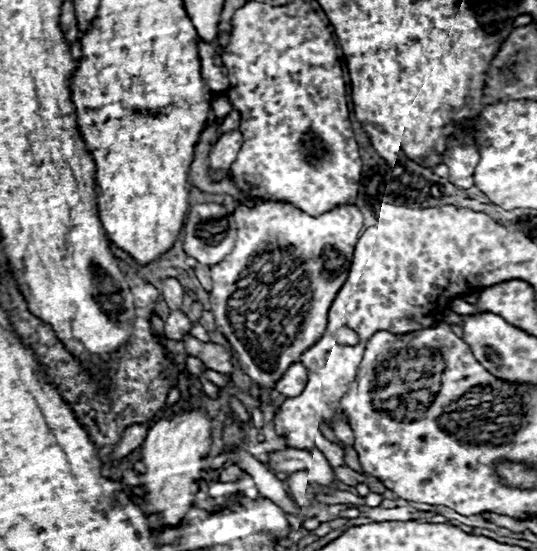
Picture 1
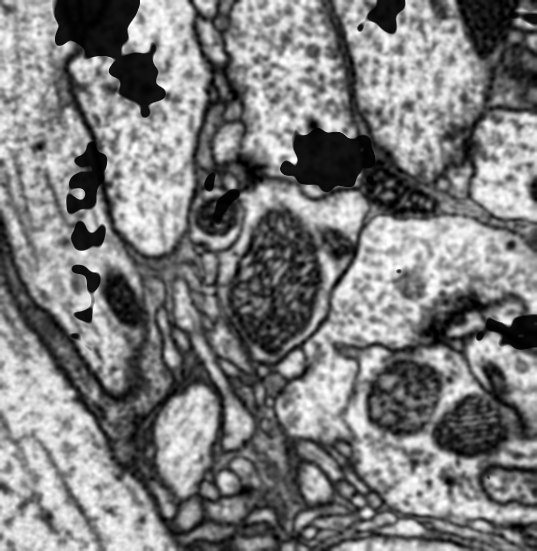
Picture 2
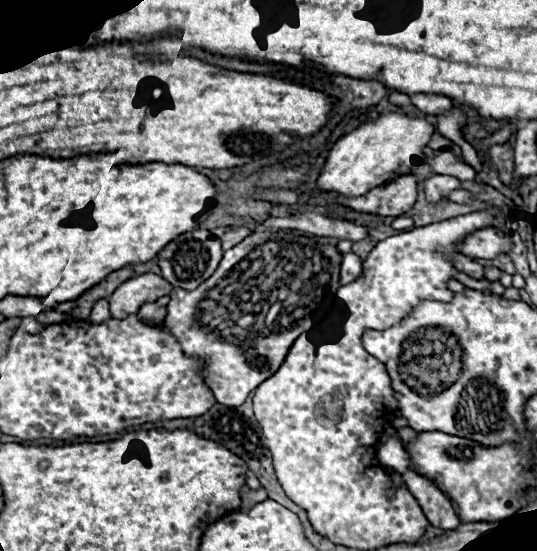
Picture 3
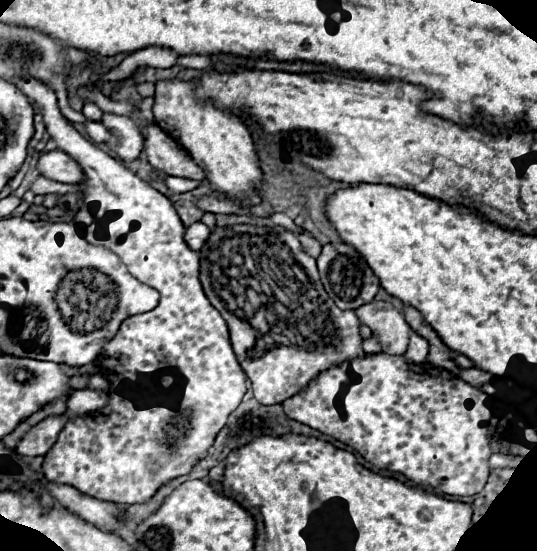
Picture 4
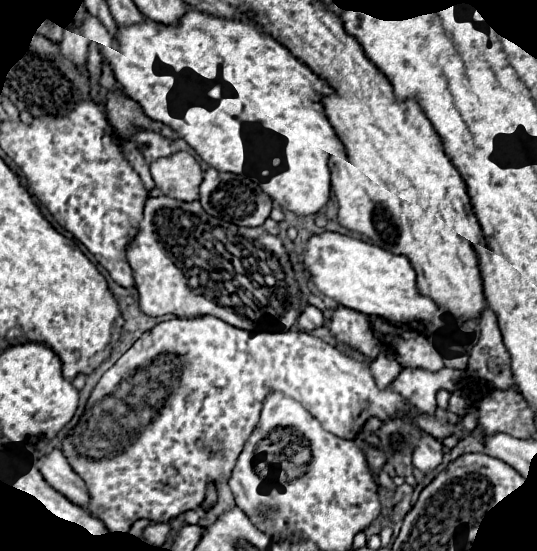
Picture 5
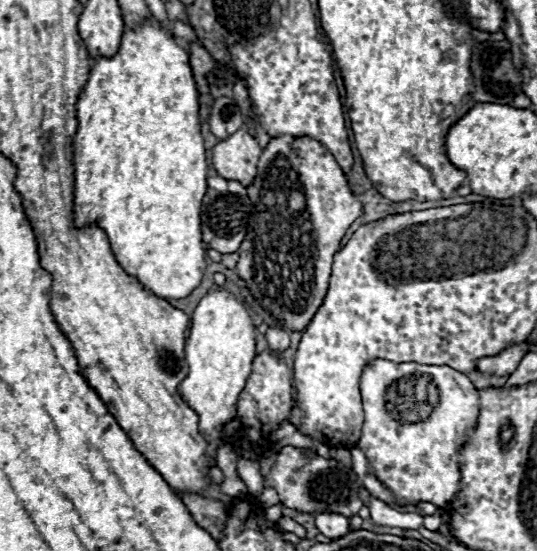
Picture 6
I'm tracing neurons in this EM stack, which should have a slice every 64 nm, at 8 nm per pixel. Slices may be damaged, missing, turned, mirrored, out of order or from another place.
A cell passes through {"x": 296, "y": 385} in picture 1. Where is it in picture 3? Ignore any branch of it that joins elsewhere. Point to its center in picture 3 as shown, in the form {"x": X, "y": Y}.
{"x": 352, "y": 266}

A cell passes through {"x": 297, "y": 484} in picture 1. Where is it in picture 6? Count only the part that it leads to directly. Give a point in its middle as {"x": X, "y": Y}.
{"x": 333, "y": 525}

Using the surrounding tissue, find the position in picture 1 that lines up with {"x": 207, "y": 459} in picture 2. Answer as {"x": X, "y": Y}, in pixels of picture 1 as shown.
{"x": 203, "y": 471}

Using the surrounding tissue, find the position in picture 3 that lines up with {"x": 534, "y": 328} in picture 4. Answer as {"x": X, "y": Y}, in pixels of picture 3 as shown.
{"x": 2, "y": 238}

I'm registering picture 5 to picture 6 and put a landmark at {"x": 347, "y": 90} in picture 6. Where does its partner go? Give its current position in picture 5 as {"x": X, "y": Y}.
{"x": 60, "y": 232}

